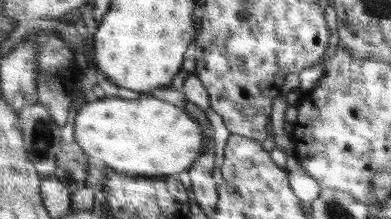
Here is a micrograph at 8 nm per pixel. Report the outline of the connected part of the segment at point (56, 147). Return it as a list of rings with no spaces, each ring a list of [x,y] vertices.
[[[42,102],[26,105],[18,113],[18,126],[26,155],[40,180],[53,176],[56,170],[56,154],[61,151],[62,132],[52,120]]]

